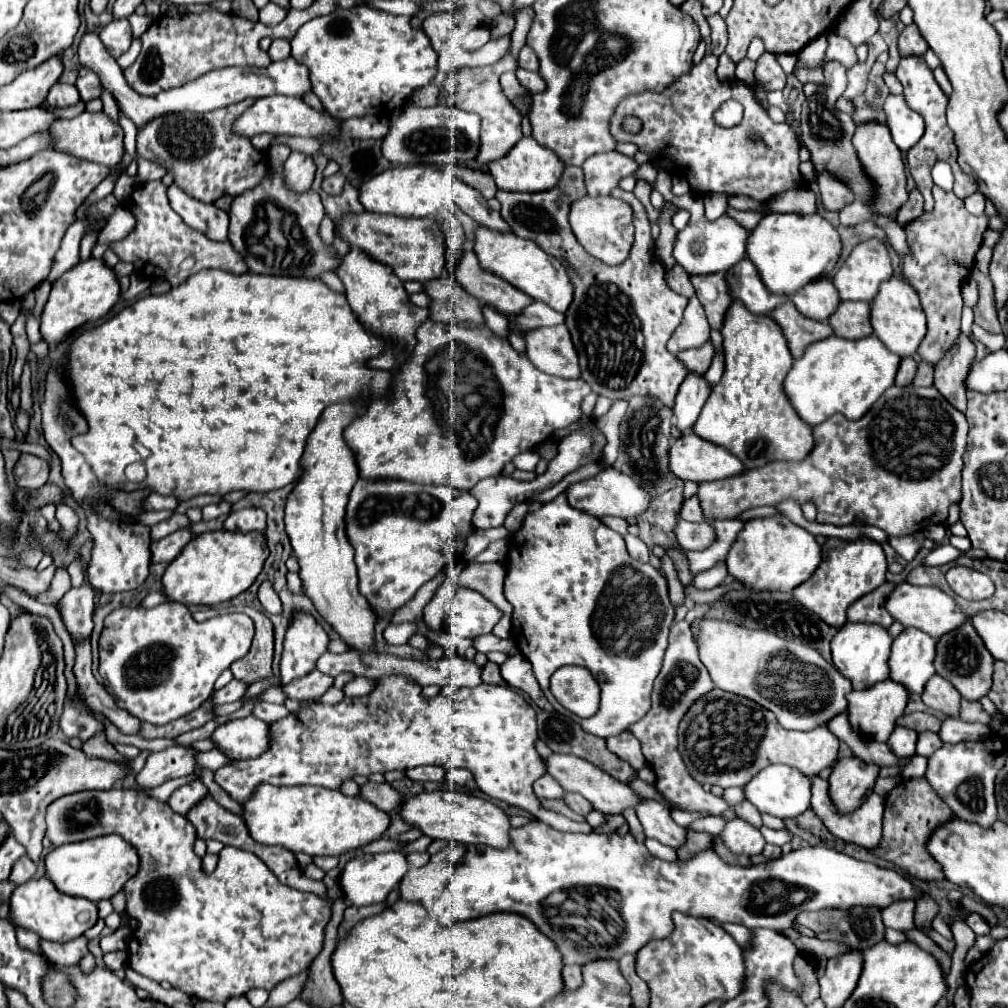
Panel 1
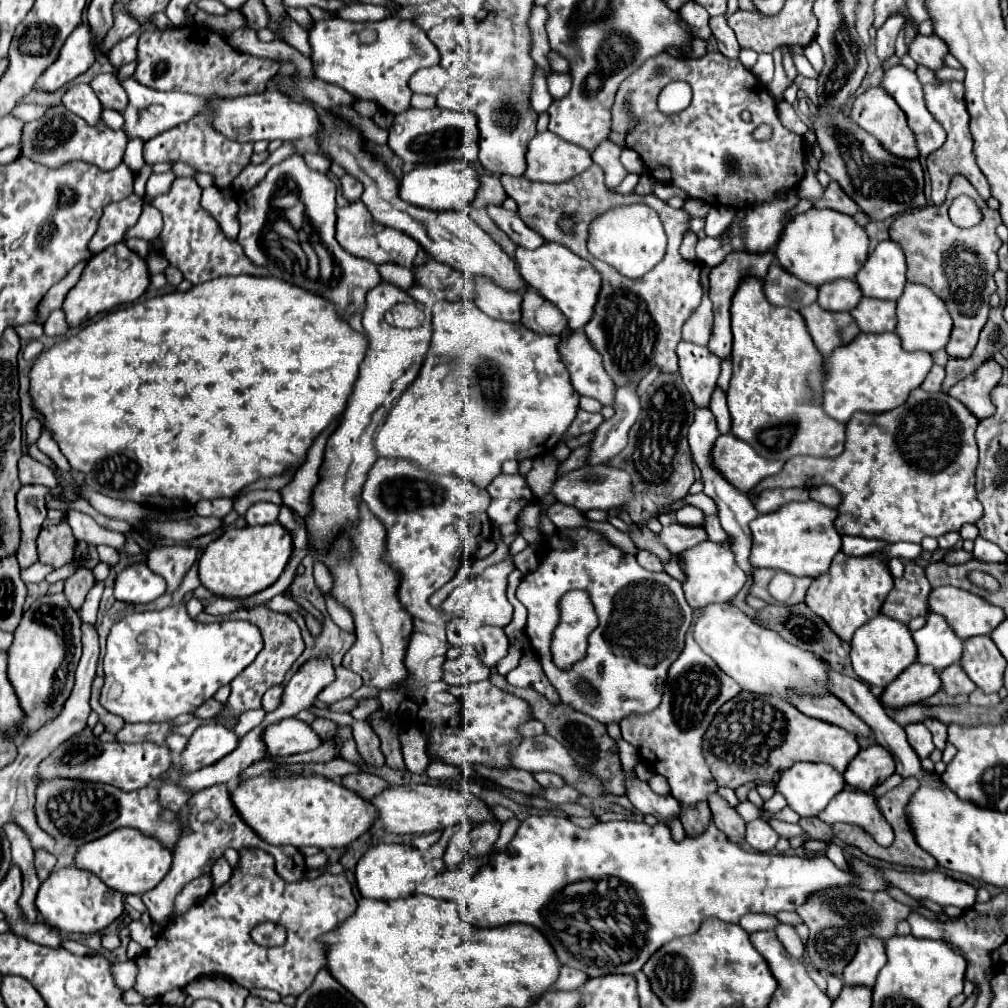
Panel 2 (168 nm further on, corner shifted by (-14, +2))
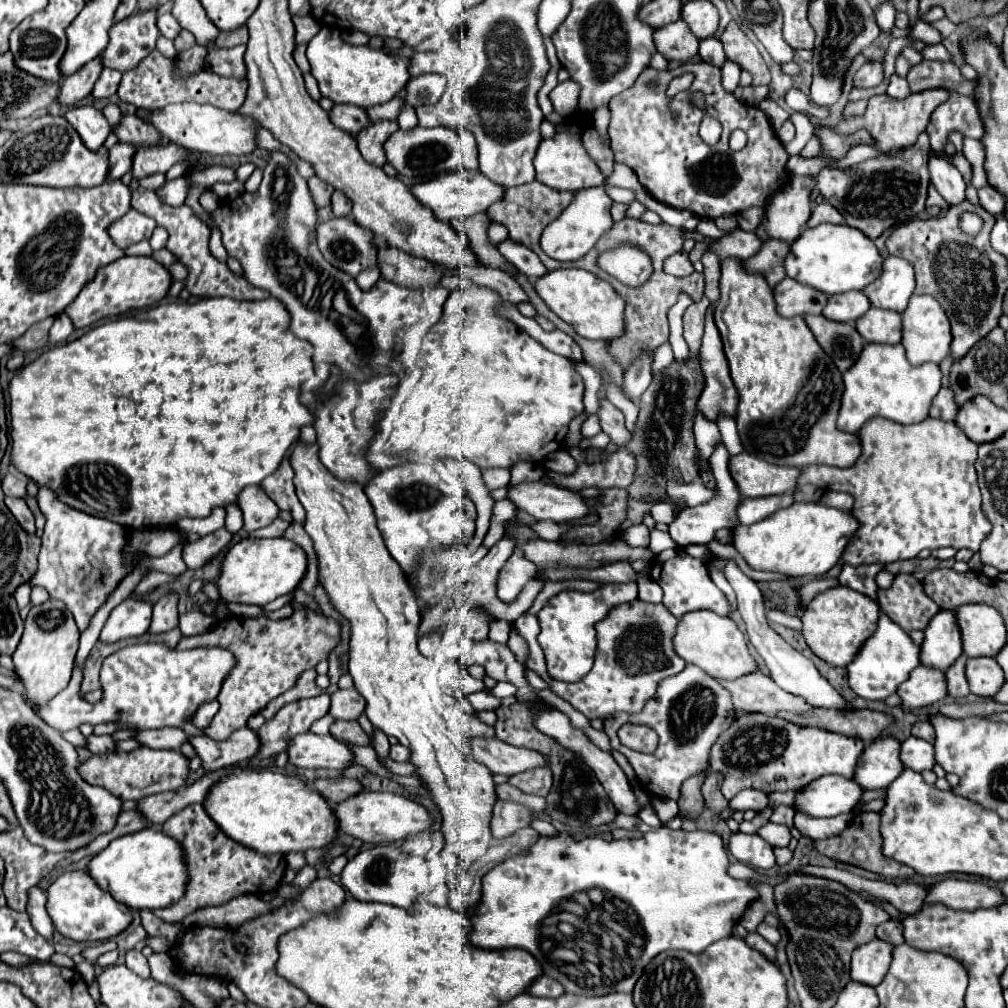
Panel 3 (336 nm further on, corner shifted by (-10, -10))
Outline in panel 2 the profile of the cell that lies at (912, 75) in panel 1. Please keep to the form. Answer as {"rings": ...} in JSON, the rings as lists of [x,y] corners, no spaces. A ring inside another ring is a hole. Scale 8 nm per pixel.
{"rings":[[[918,65],[916,75],[918,75],[918,79],[924,87],[924,99],[926,99],[928,111],[934,115],[934,119],[948,133],[946,143],[926,157],[926,167],[928,167],[930,181],[932,181],[932,203],[934,205],[944,203],[944,195],[948,191],[948,185],[950,185],[950,179],[952,179],[954,173],[966,175],[966,179],[974,185],[974,189],[978,191],[980,197],[990,197],[988,181],[980,173],[976,161],[972,157],[972,135],[970,135],[970,129],[968,129],[968,111],[966,111],[966,105],[964,105],[964,85],[958,83],[958,81],[940,81],[936,77],[936,73],[932,69],[926,69],[924,65]]]}

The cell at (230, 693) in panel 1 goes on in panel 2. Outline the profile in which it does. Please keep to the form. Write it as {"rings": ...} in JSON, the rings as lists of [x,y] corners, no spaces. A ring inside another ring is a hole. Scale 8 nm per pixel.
{"rings":[[[210,699],[210,701],[204,701],[204,705],[200,705],[200,709],[196,711],[196,717],[198,717],[198,719],[212,719],[212,717],[216,717],[222,709],[224,709],[224,703],[222,703],[222,701]]]}

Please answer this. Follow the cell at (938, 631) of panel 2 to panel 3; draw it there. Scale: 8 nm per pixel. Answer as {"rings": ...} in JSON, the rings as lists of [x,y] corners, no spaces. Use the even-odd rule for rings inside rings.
{"rings":[[[940,611],[928,625],[922,643],[922,665],[946,671],[962,655],[956,611]]]}

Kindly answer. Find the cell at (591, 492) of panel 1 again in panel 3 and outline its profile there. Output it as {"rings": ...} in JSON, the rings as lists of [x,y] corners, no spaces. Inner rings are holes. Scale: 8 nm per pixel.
{"rings":[[[522,481],[510,485],[506,497],[516,509],[532,515],[536,521],[578,521],[588,513],[588,507],[578,493],[548,481]]]}

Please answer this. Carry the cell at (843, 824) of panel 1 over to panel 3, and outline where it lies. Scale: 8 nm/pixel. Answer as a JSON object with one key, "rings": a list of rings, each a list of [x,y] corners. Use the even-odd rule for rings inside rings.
{"rings":[[[796,809],[794,827],[810,839],[826,839],[826,837],[836,837],[838,833],[842,833],[848,827],[852,817],[854,817],[852,813],[840,815],[840,817],[812,817]]]}

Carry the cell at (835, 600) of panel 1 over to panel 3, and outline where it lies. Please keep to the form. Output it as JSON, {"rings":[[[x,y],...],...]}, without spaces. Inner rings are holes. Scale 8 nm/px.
{"rings":[[[844,585],[832,589],[832,593],[820,593],[814,597],[804,615],[802,615],[802,635],[816,657],[834,667],[846,667],[852,663],[860,647],[872,633],[876,631],[876,623],[880,617],[880,607],[870,597],[862,597],[858,591],[852,591]]]}

